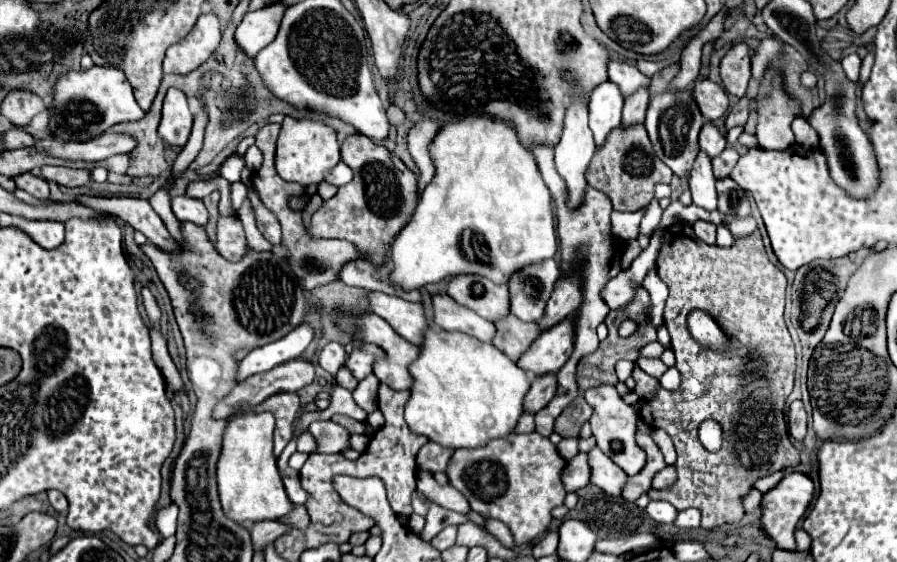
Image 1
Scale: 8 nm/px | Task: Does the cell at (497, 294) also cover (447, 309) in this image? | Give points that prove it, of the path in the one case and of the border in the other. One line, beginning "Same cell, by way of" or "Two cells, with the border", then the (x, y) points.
Two cells, with the border (445, 292), (454, 301), (460, 303), (460, 305), (472, 309), (480, 317), (493, 322)

